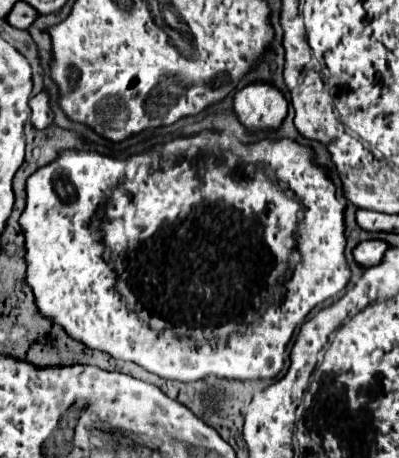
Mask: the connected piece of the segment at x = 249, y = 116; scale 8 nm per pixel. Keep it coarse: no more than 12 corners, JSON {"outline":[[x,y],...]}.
{"outline":[[271,82],[235,92],[233,110],[249,128],[277,128],[287,98]]}

